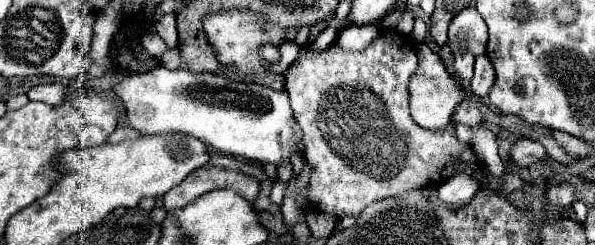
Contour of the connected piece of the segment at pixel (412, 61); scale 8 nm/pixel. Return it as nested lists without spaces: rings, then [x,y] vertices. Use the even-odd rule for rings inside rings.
[[[385,31],[381,33],[365,51],[357,51],[357,53],[347,53],[343,49],[337,49],[337,47],[329,47],[325,51],[319,51],[319,53],[313,53],[309,49],[303,49],[297,59],[293,61],[293,65],[287,69],[285,73],[285,79],[287,79],[287,85],[285,89],[289,91],[289,99],[291,99],[291,109],[293,109],[293,115],[297,119],[297,123],[301,125],[303,129],[303,141],[305,141],[305,157],[311,165],[311,179],[309,179],[309,199],[315,203],[317,209],[341,219],[343,215],[353,215],[357,217],[367,205],[371,205],[373,201],[379,201],[379,199],[387,199],[387,197],[397,197],[397,195],[403,195],[405,191],[411,191],[411,189],[419,189],[419,187],[425,187],[429,183],[437,185],[457,173],[467,173],[467,175],[475,175],[475,167],[477,167],[477,155],[475,151],[471,149],[471,145],[465,145],[465,143],[459,143],[457,141],[457,135],[455,135],[455,129],[453,125],[441,129],[441,131],[425,131],[423,127],[417,127],[417,123],[411,119],[409,115],[409,89],[407,89],[407,83],[409,83],[409,77],[413,75],[413,71],[417,69],[417,51],[415,51],[415,45],[411,41],[411,37],[405,37],[405,35],[399,35],[399,33],[391,33],[391,31]]]

